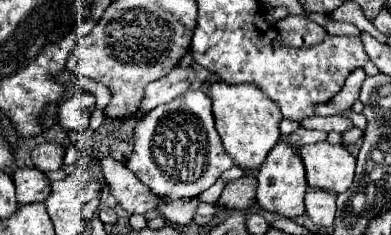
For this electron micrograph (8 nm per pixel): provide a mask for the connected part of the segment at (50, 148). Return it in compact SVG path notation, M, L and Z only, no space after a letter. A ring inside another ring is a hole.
M46 142L32 150L32 162L42 172L62 168L62 158L64 158L64 146L56 142Z

